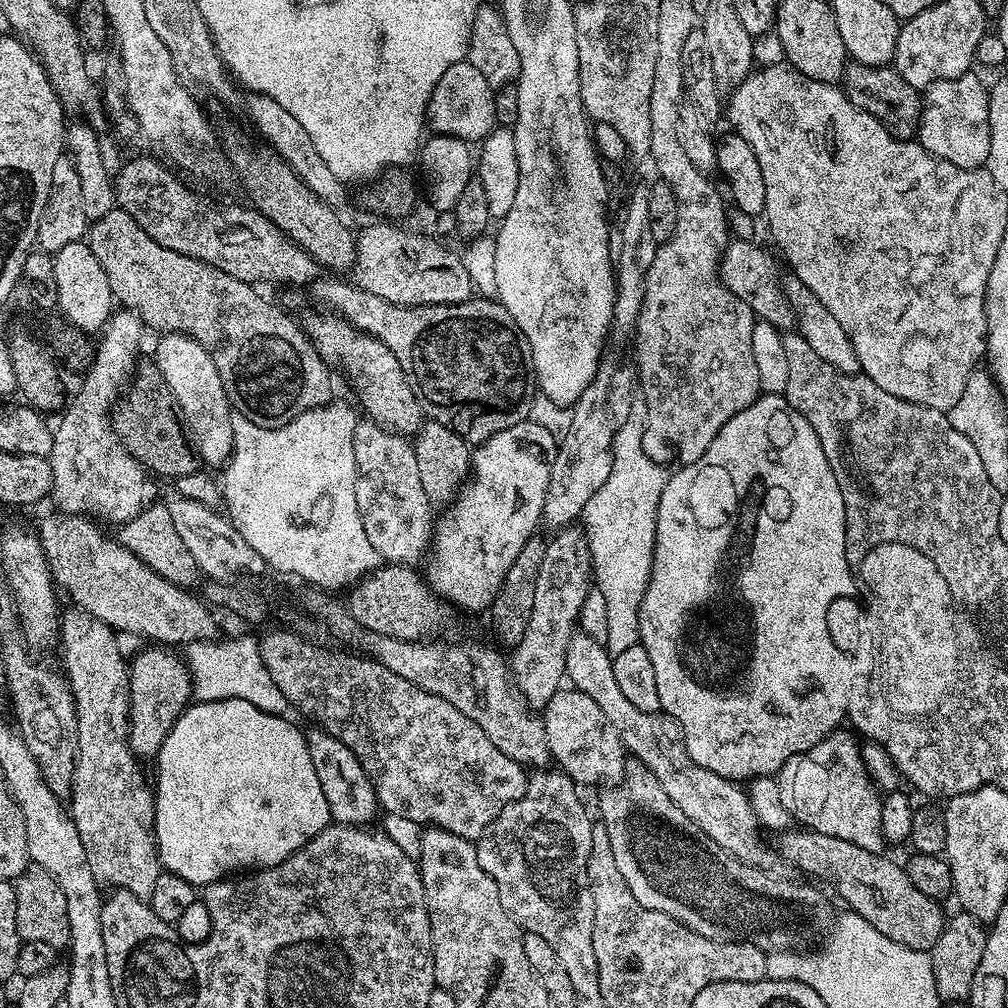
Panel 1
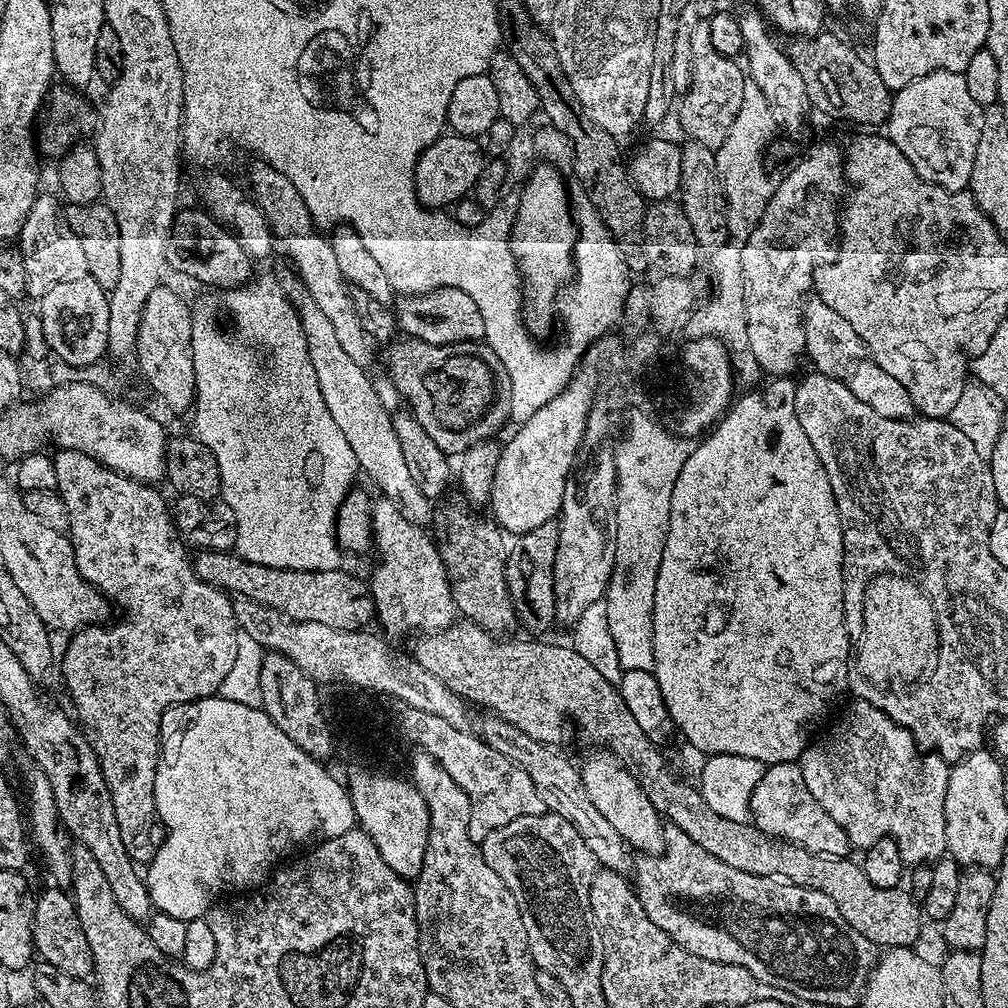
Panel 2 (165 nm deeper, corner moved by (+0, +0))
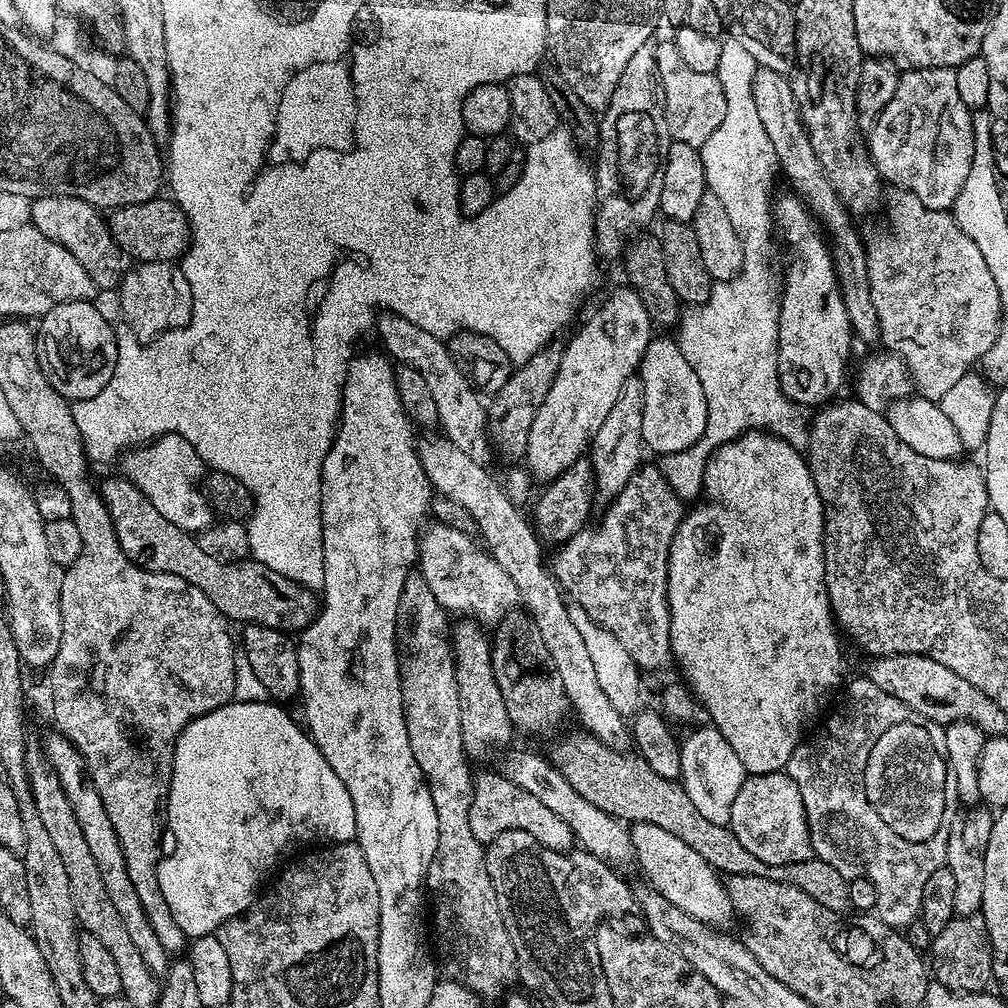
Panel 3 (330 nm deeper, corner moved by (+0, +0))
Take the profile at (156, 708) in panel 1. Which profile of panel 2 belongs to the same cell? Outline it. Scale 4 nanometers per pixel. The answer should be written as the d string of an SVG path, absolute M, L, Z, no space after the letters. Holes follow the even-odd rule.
M59 449L52 456L52 461L54 462L54 470L58 473L56 492L62 498L62 502L66 502L66 510L68 511L67 535L72 542L74 558L80 576L83 580L89 580L98 591L103 592L109 601L115 602L117 605L120 603L128 611L128 620L120 620L117 624L109 623L107 626L89 626L79 629L69 639L73 640L64 648L64 661L60 664L60 672L64 675L64 684L68 687L68 696L72 699L73 706L76 707L77 713L75 712L75 715L94 741L96 756L100 760L100 769L104 775L104 781L108 784L110 798L114 802L114 814L118 818L118 830L122 830L122 846L126 846L126 854L130 854L130 858L135 864L147 866L158 854L166 835L164 824L156 812L156 803L154 802L154 774L160 757L162 714L167 708L175 708L177 704L193 704L196 700L215 696L219 693L222 678L233 668L234 658L238 651L238 625L234 614L234 600L224 589L210 586L196 573L196 565L190 559L190 556L188 560L189 549L176 530L176 522L172 518L169 501L164 501L163 494L158 490L159 487L132 480L129 476L124 476L120 472L115 472L112 468L107 468L105 464L98 463L94 458L90 458L78 450Z

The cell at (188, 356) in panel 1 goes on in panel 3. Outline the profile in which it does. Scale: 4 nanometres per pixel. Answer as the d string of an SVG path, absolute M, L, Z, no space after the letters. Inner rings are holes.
M159 260L149 264L140 262L125 271L124 279L118 285L120 312L140 342L155 340L171 328L184 328L192 317L192 295L190 282L186 282L184 271L175 263Z

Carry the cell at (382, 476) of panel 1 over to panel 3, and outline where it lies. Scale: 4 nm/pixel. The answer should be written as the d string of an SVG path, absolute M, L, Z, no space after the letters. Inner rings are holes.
M410 574L406 578L404 589L400 594L400 607L404 612L408 611L408 616L412 619L412 625L408 628L408 661L403 661L402 671L399 673L400 698L404 703L406 734L410 734L410 750L414 750L414 762L418 762L418 766L422 770L424 780L428 783L428 789L430 790L430 798L434 798L434 811L438 813L438 846L436 847L434 858L428 867L428 883L426 885L427 891L430 893L430 916L431 919L432 916L436 919L436 928L434 924L434 952L438 957L438 968L442 973L443 979L452 980L456 984L466 986L474 995L483 998L485 1001L496 999L496 1001L499 1001L517 983L516 955L514 954L514 946L510 942L510 934L502 922L502 910L498 910L498 898L494 894L494 886L490 882L490 874L486 870L486 862L484 861L485 845L480 844L478 838L474 838L474 830L470 830L470 806L472 805L474 772L468 769L470 760L465 753L464 743L462 742L462 706L458 702L456 661L452 659L452 646L449 637L446 635L450 628L450 620L444 611L444 607L438 602L438 598L434 598L434 594L430 594L430 586L426 586L426 582L418 574Z

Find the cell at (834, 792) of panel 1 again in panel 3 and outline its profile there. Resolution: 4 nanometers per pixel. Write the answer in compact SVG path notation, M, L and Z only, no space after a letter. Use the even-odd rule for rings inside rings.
M787 771L745 775L742 790L734 797L734 807L730 809L730 822L734 838L762 862L770 866L782 866L794 862L813 859L810 830L806 820L806 810L798 782L788 776Z

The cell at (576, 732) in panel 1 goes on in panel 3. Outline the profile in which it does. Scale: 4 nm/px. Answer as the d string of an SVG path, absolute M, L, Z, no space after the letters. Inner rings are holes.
M632 824L630 831L635 861L640 862L640 868L644 871L645 878L649 880L645 881L650 885L652 891L662 894L662 898L666 898L666 902L674 902L674 906L678 906L678 910L686 910L686 914L690 914L690 918L698 918L709 926L724 926L728 919L733 919L732 903L728 897L725 881L721 879L716 869L708 865L706 858L702 858L702 854L698 854L690 846L686 846L686 842L682 842L682 838L674 838L674 834L670 834L670 830L662 830L662 826Z

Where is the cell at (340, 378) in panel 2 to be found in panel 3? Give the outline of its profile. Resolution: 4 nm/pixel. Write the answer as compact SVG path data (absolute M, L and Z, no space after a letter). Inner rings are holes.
M439 522L430 524L418 536L418 575L430 586L430 594L438 598L445 613L457 612L457 617L487 626L498 623L504 612L520 604L518 586L510 574L469 533Z

